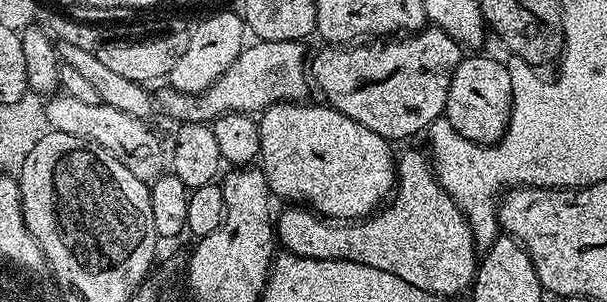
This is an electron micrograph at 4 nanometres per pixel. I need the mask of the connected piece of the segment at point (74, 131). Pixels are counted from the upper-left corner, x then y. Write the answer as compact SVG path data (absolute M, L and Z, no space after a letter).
M55 93L44 102L43 109L47 118L47 126L57 133L69 133L69 137L81 137L95 146L105 149L133 177L150 185L165 171L165 147L159 144L157 136L151 132L151 126L146 120L133 117L129 113L121 113L121 109L113 109L113 105L98 103L88 105L85 101L77 101L77 97L66 93Z

